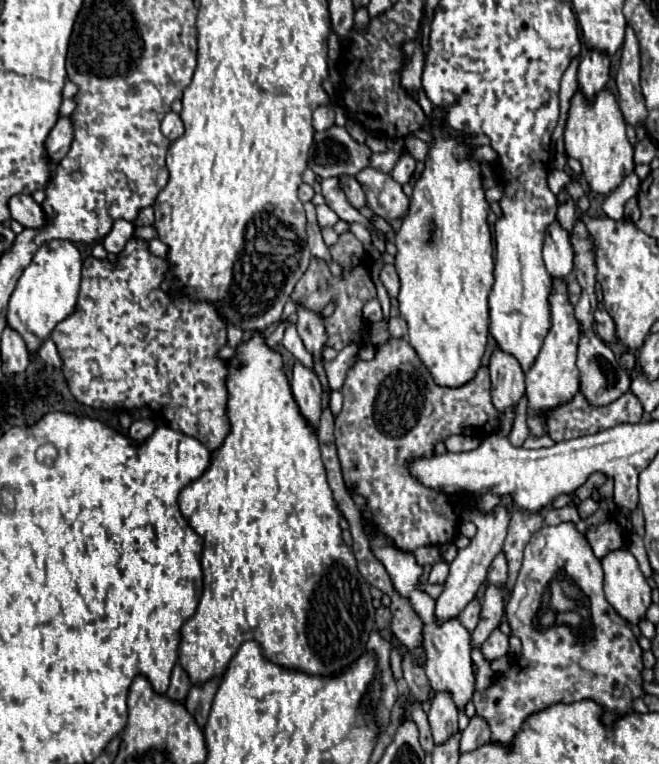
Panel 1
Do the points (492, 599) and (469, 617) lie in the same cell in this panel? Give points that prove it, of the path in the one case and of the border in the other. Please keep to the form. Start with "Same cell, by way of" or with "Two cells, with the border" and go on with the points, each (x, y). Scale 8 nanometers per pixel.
Two cells, with the border (471, 633), (473, 633), (473, 630), (475, 630), (477, 624), (479, 623), (481, 613), (480, 598)

